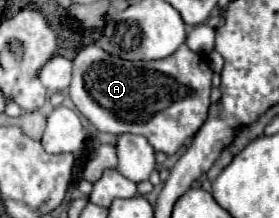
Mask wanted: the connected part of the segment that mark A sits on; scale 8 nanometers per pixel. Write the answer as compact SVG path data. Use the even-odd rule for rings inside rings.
M181 45L173 55L159 61L125 61L107 55L101 47L83 47L73 59L73 79L69 97L75 107L99 131L121 135L137 133L147 137L155 151L177 153L193 137L209 111L211 75L205 57ZM169 97L177 97L169 101ZM155 107L165 107L155 113Z

